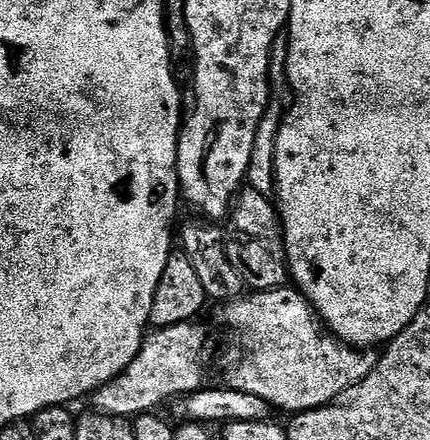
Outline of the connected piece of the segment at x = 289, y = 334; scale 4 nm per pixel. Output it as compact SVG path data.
M290 285L277 291L243 294L237 299L231 299L221 310L227 329L238 338L238 344L228 348L226 356L222 359L225 386L244 393L252 393L277 410L279 407L282 411L297 413L335 402L340 393L364 381L364 377L372 373L379 360L379 356L373 350L348 347L323 330L313 308L308 306L306 296Z

